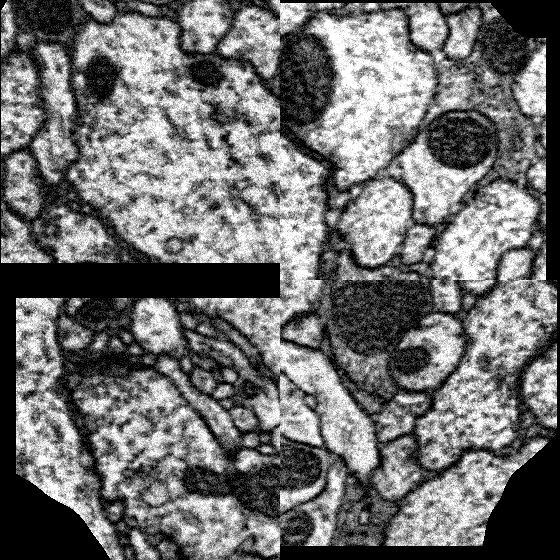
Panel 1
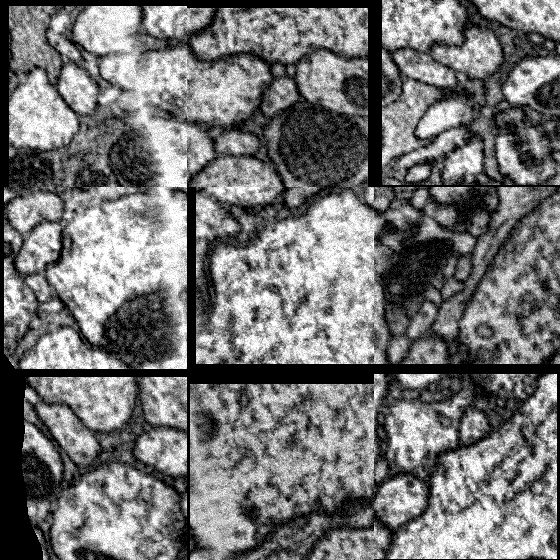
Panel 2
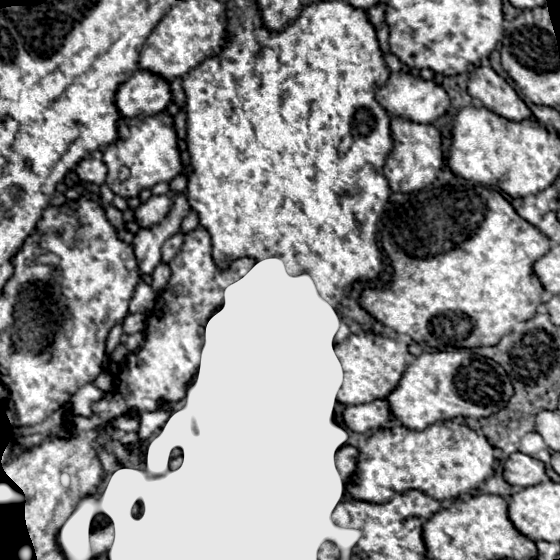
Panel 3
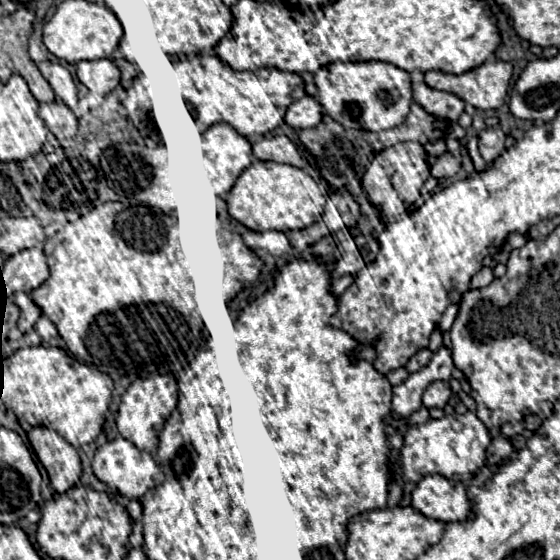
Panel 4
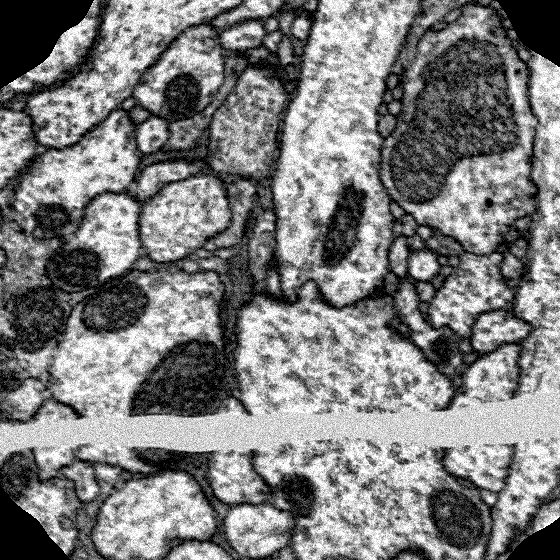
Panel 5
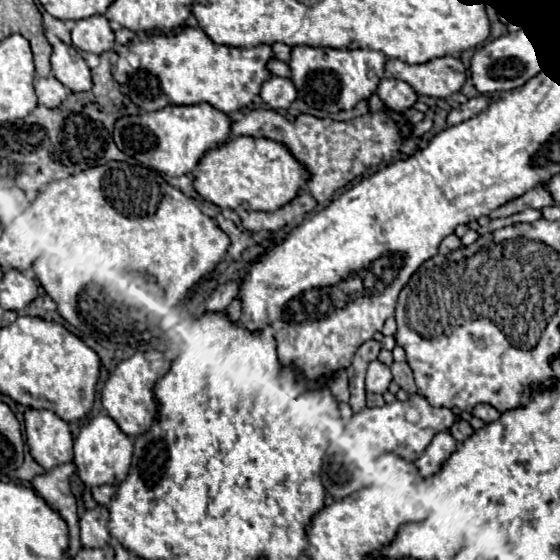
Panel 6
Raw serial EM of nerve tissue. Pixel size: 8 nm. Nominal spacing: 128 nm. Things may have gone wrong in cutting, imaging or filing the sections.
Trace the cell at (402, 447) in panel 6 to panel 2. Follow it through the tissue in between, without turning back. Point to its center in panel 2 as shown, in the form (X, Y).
(418, 433)

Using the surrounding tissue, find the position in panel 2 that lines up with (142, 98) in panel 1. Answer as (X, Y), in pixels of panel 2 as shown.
(262, 458)

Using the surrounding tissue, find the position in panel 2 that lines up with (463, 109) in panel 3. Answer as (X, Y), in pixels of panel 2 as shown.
(116, 436)

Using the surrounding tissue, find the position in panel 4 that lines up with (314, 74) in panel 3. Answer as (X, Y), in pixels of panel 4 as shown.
(220, 506)

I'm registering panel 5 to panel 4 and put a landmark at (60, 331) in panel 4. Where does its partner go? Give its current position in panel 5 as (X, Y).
(115, 467)

